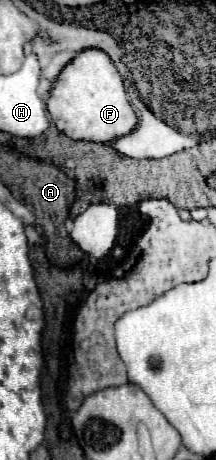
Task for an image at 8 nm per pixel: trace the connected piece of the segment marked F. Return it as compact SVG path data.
M101 50L79 52L53 82L47 98L47 112L59 132L71 140L109 142L129 134L137 126L135 112L127 100L123 80L111 58Z

